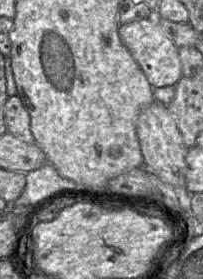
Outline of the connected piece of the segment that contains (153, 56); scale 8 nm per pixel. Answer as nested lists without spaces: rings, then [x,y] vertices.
[[[155,16],[120,24],[118,34],[153,88],[175,86],[183,76],[178,47],[164,33]]]

